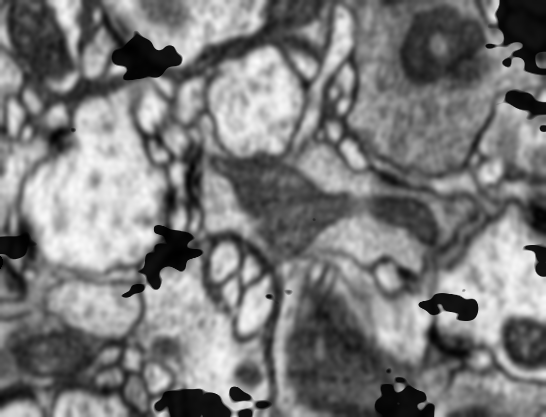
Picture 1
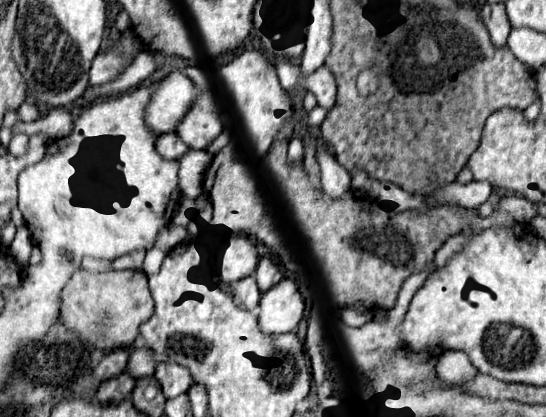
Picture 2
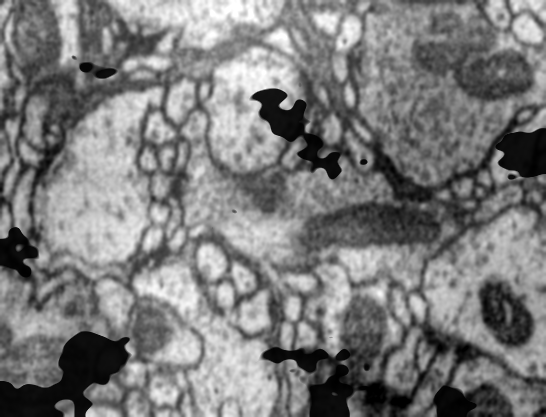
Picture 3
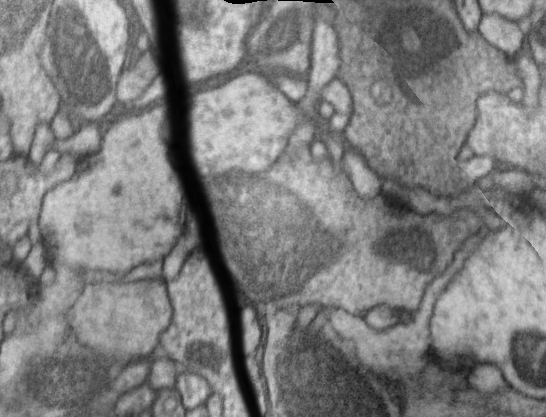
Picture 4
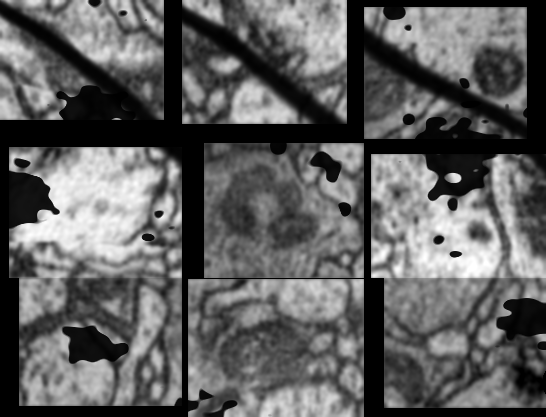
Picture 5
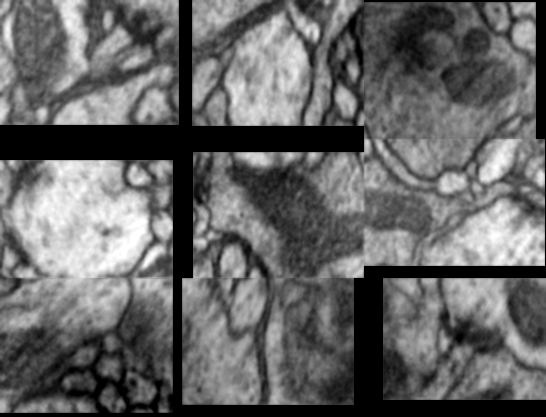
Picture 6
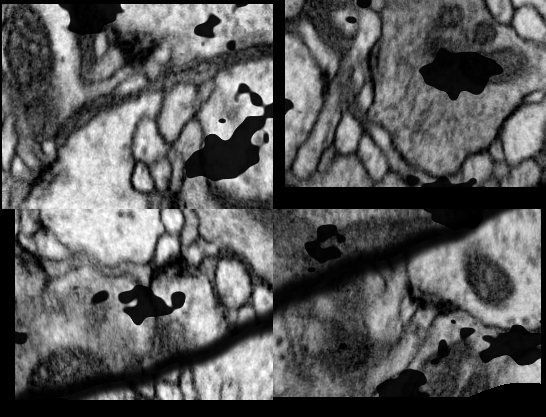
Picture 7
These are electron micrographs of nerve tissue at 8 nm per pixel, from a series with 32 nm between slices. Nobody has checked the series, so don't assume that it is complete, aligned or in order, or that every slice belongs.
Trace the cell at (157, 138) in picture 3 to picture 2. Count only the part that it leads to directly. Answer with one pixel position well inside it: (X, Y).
(175, 92)

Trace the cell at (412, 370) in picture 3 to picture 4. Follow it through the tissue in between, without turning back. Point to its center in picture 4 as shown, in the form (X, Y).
(393, 352)

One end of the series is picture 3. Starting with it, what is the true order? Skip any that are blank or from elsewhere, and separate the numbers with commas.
3, 7, 6, 5, 1, 4, 2

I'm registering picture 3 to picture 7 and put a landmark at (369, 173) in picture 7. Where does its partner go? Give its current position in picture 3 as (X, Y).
(354, 166)

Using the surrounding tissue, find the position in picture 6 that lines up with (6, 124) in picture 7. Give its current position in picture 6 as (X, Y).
(4, 94)

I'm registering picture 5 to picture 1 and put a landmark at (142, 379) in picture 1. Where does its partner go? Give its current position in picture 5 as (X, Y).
(359, 366)

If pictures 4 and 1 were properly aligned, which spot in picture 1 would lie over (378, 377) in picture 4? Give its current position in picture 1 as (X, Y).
(390, 356)

